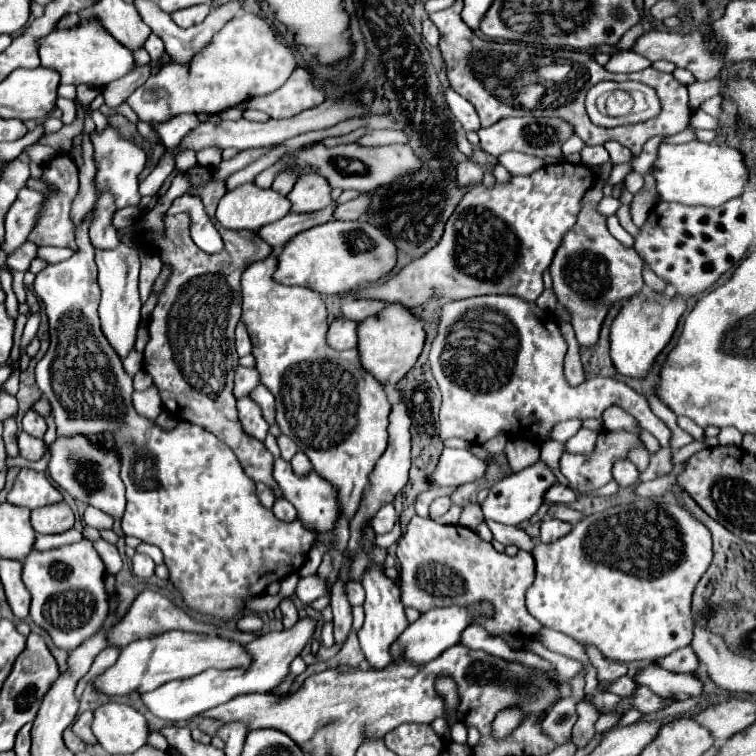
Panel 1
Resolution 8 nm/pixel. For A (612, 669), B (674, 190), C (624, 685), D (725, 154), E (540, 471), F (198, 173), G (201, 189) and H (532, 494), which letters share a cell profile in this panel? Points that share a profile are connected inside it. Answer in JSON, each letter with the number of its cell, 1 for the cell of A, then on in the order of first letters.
{"A":1,"B":2,"C":3,"D":2,"E":4,"F":5,"G":5,"H":4}

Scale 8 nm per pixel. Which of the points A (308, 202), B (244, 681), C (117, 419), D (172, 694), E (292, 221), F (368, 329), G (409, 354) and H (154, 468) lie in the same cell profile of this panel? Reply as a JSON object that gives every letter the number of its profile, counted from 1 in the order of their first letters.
{"A":1,"B":2,"C":3,"D":2,"E":4,"F":5,"G":5,"H":3}

